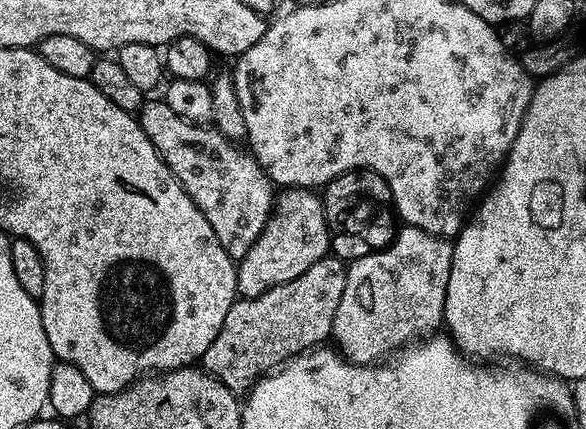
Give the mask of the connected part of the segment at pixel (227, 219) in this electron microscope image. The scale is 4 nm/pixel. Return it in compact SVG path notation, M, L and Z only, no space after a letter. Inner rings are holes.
M163 100L142 101L139 121L147 140L151 140L175 180L179 180L179 184L185 189L187 196L191 196L199 212L207 216L207 224L211 224L215 236L219 236L219 244L223 244L227 256L234 260L244 258L251 244L259 240L270 214L273 213L275 184L266 176L265 169L258 164L248 149L240 150L241 146L236 141L221 135L212 125L188 122L183 120L183 116L175 116L175 112L171 112L171 108L167 108Z

